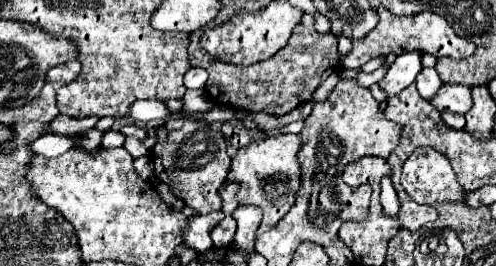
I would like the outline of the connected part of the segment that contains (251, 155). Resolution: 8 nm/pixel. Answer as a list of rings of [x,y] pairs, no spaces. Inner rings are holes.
[[[276,134],[262,142],[252,142],[238,150],[232,158],[232,168],[228,180],[238,182],[238,202],[240,204],[254,204],[264,210],[264,218],[260,224],[260,234],[276,226],[276,222],[290,210],[296,200],[296,192],[300,188],[300,164],[298,152],[302,148],[300,136],[296,134]]]

